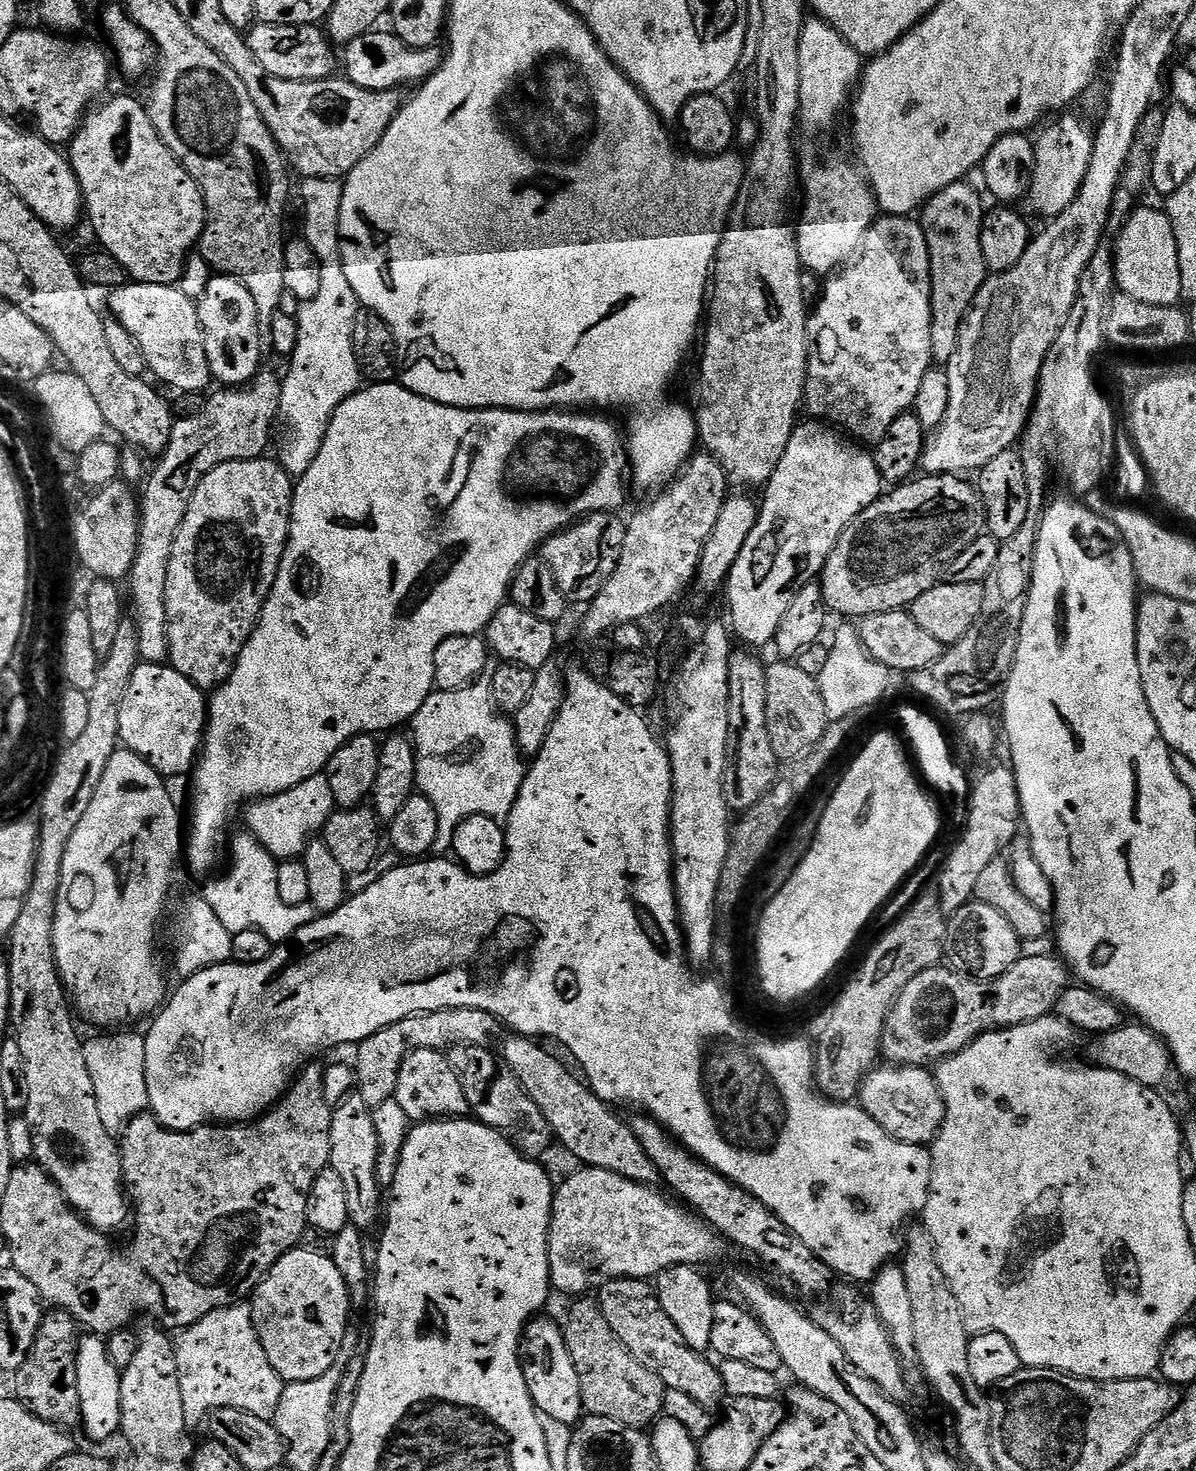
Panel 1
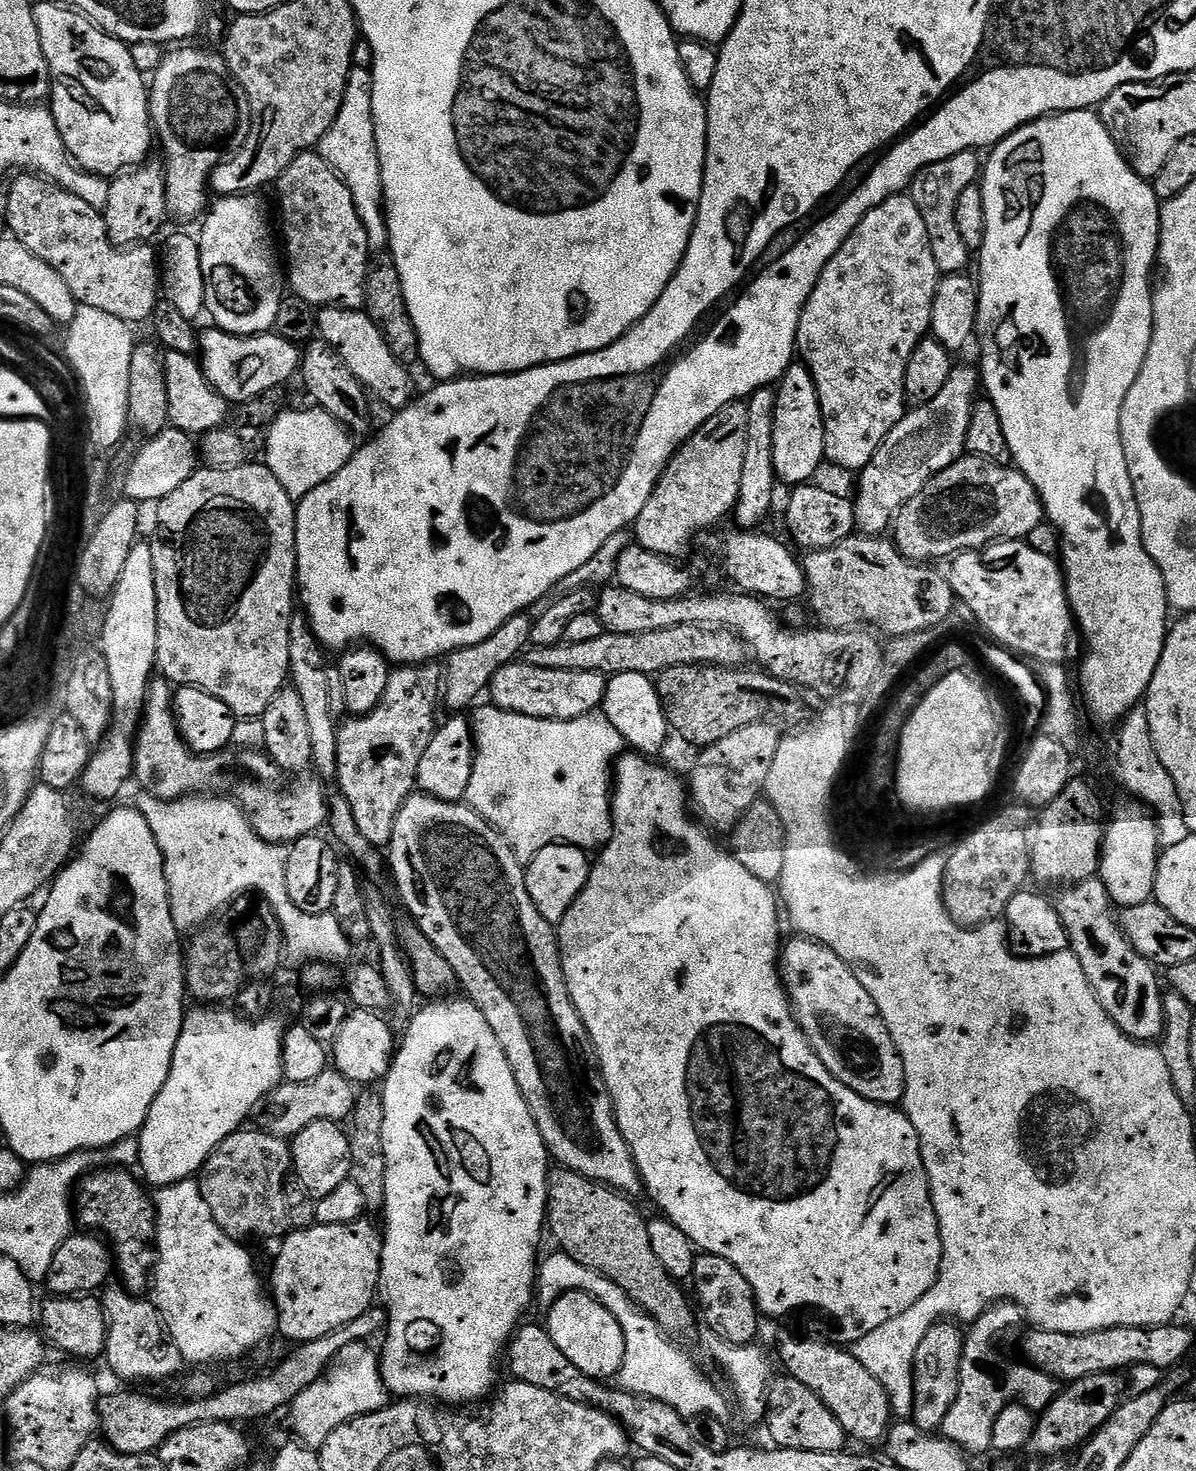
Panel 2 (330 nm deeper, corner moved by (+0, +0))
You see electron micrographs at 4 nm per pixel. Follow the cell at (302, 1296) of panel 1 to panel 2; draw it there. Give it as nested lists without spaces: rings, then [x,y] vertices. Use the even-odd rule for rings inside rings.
[[[356,1220],[346,1226],[313,1223],[312,1228],[304,1228],[301,1232],[292,1230],[283,1237],[281,1244],[284,1245],[272,1264],[272,1288],[270,1284],[270,1299],[276,1310],[281,1337],[284,1335],[286,1339],[293,1340],[291,1343],[296,1346],[326,1339],[356,1318],[361,1318],[368,1308],[377,1303],[384,1233],[379,1227],[375,1228],[370,1220]]]

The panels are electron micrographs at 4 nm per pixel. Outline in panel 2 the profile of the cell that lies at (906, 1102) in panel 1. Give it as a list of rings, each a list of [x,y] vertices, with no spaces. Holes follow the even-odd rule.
[[[795,938],[783,945],[778,967],[784,981],[784,991],[796,1014],[796,1021],[800,1023],[804,1037],[810,1042],[814,1054],[834,1074],[838,1082],[850,1086],[862,1098],[866,1098],[875,1104],[887,1104],[896,1106],[903,1101],[904,1087],[906,1086],[906,1074],[904,1063],[900,1057],[898,1046],[894,1038],[890,1038],[890,1030],[870,994],[866,994],[866,986],[858,982],[856,973],[834,950],[830,950],[825,944],[819,944],[817,940],[807,938]]]

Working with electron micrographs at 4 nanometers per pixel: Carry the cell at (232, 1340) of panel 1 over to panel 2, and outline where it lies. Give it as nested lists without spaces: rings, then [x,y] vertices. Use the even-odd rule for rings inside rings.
[[[199,1179],[183,1180],[159,1189],[155,1193],[156,1239],[154,1248],[154,1303],[164,1319],[169,1336],[182,1350],[182,1358],[192,1366],[212,1366],[223,1360],[236,1360],[260,1348],[278,1332],[275,1307],[266,1295],[266,1288],[256,1277],[252,1256],[239,1240],[231,1240],[214,1222],[210,1206],[206,1204],[204,1189]]]

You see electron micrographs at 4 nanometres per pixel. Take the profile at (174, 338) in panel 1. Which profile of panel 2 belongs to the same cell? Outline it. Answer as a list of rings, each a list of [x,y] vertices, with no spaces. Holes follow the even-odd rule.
[[[208,326],[198,336],[198,359],[210,386],[222,394],[229,405],[258,398],[271,388],[286,385],[300,371],[301,349],[275,334],[235,336],[215,326]]]

